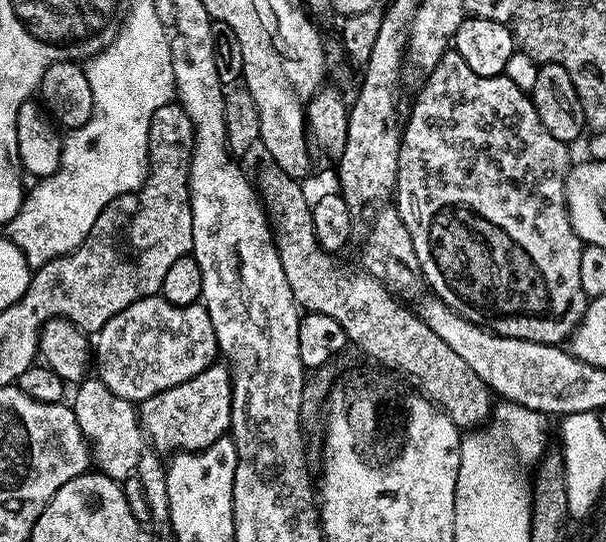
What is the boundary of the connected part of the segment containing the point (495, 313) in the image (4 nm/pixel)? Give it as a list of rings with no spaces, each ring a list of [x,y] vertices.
[[[448,50],[441,62],[437,62],[437,66],[433,66],[433,70],[426,73],[421,87],[423,89],[420,90],[411,113],[408,116],[406,113],[405,123],[402,125],[403,141],[399,151],[393,204],[401,214],[401,222],[405,222],[405,230],[409,230],[409,238],[413,238],[413,250],[417,250],[417,262],[426,287],[431,287],[435,291],[432,293],[447,303],[454,312],[461,314],[461,318],[478,324],[481,328],[488,328],[498,336],[562,345],[581,322],[583,311],[589,303],[585,290],[581,290],[581,254],[585,245],[573,230],[567,213],[567,173],[573,168],[573,159],[571,160],[570,154],[567,153],[568,145],[553,138],[553,134],[545,130],[530,95],[513,86],[506,74],[473,74],[465,58],[461,58],[461,54],[454,50]]]

